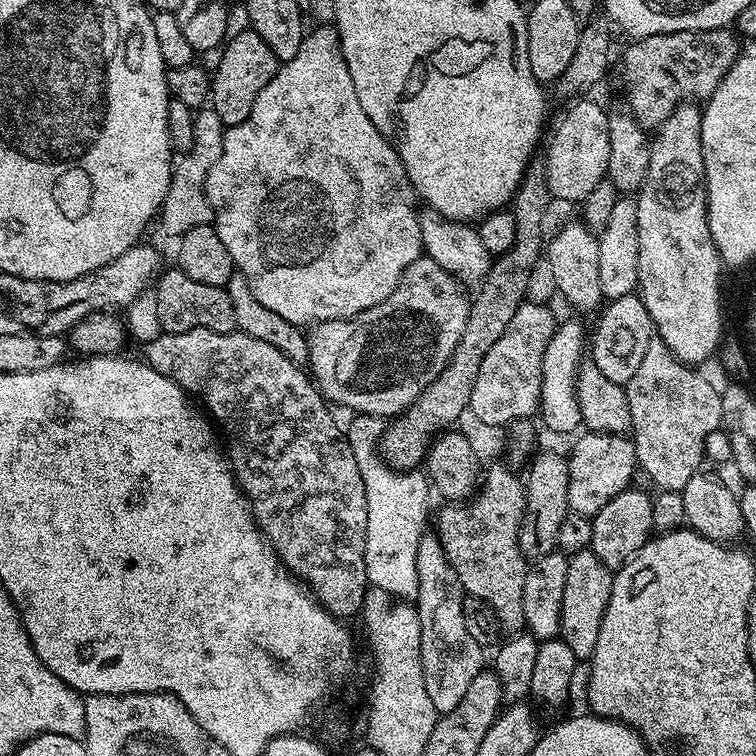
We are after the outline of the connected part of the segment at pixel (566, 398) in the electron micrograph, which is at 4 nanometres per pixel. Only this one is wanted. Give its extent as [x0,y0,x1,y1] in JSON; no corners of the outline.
[539,320,586,433]

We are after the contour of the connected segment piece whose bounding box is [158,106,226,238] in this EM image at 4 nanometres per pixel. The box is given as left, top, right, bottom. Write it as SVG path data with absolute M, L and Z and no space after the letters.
M210 106L199 109L193 117L192 146L175 159L170 186L167 188L166 198L158 213L158 225L160 224L161 230L172 238L180 237L194 226L206 225L213 221L212 207L205 194L205 180L210 167L214 166L214 163L221 157L226 129L217 112Z

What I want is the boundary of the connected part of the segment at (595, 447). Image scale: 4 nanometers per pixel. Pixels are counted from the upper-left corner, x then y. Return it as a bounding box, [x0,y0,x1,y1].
[567,431,637,517]

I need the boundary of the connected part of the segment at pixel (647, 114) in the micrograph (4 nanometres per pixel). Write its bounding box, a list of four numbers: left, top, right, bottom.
[620,27,742,130]

